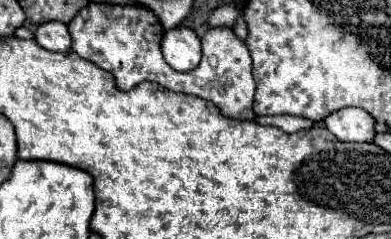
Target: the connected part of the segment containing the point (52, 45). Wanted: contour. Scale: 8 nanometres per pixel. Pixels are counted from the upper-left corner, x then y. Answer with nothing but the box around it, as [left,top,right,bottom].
[35,22,71,52]

